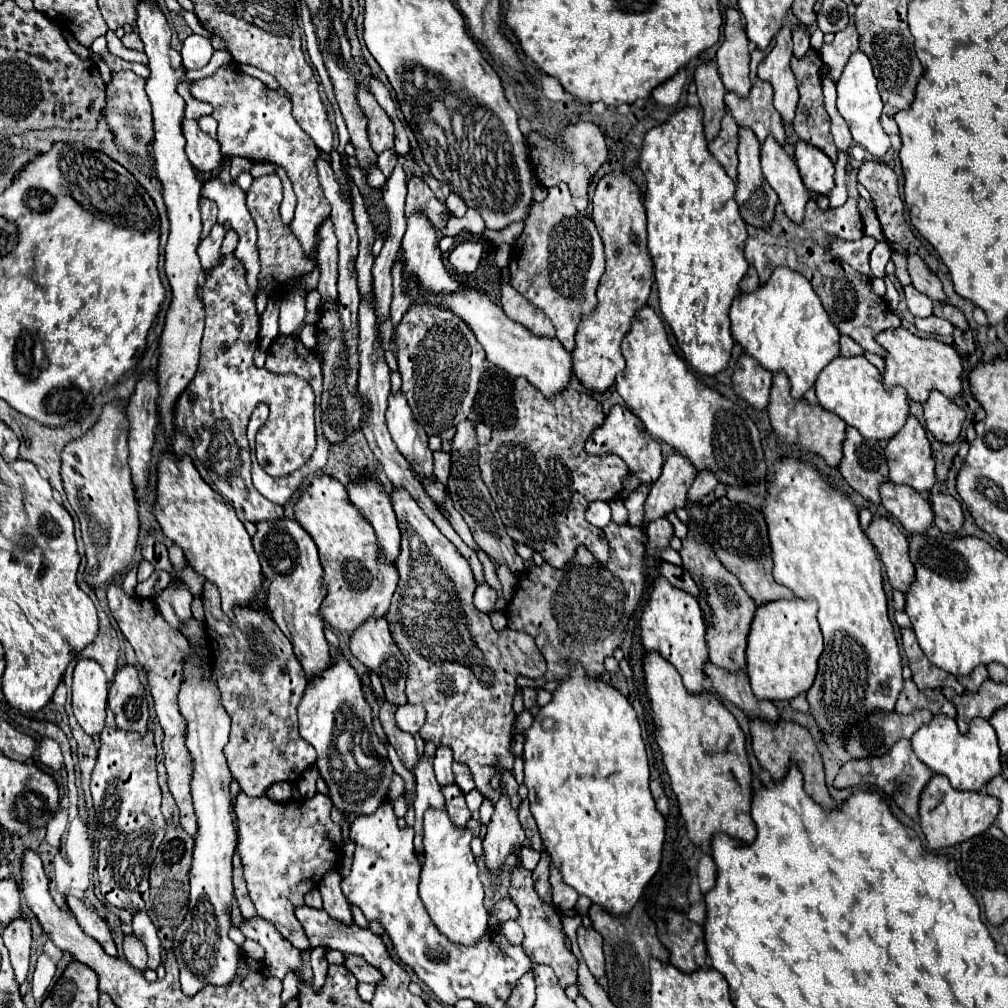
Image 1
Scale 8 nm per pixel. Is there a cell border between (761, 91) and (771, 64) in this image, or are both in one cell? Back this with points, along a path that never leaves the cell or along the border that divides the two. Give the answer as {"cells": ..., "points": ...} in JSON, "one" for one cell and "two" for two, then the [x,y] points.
{"cells":"two","points":[[775,37],[776,45],[760,61],[760,64],[757,66],[757,74],[760,79],[772,84],[773,104],[780,112],[785,124]]}

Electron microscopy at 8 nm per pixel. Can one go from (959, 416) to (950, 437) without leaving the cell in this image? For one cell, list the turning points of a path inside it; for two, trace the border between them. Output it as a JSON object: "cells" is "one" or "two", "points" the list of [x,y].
{"cells":"one","points":[[954,426]]}

